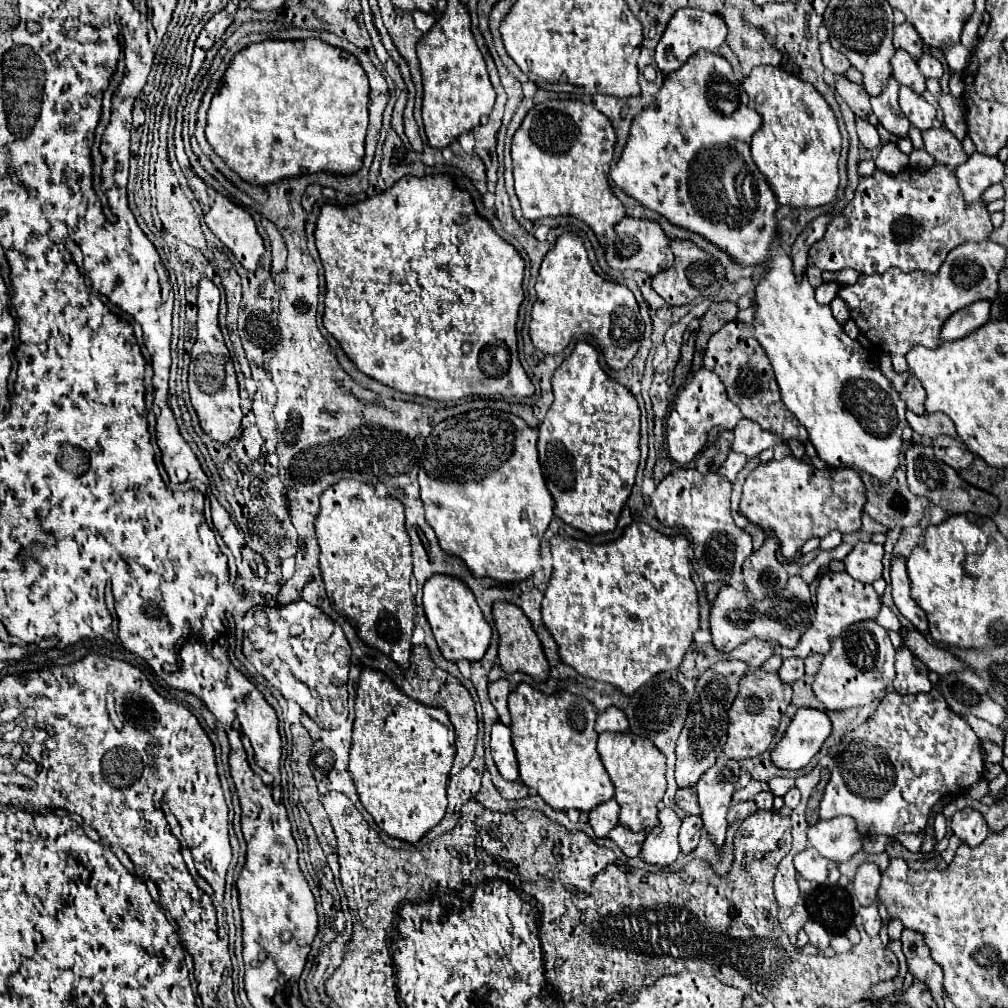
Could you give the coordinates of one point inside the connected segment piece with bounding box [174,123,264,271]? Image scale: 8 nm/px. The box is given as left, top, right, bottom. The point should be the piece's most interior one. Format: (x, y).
(235, 227)

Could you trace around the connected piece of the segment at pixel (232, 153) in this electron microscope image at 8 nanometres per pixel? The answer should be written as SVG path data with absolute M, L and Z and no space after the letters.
M320 39L250 43L232 59L218 93L212 97L206 139L224 163L252 185L328 171L352 175L362 167L368 127L368 79L356 57Z

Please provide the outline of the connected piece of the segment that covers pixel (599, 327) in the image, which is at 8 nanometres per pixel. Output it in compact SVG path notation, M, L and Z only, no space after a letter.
M562 233L540 265L536 303L532 307L530 321L530 339L538 351L556 355L576 333L592 337L604 353L608 367L620 371L636 355L642 341L644 323L632 291L598 277L588 263L582 239L572 233Z

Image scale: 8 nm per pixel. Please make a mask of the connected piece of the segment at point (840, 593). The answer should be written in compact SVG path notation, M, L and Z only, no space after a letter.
M834 571L824 573L820 577L818 589L816 589L816 617L814 617L810 629L804 633L804 637L800 637L800 641L794 649L780 647L782 657L796 656L800 659L806 659L812 653L822 653L824 655L830 649L830 641L834 637L838 637L844 627L848 627L856 621L876 619L876 615L880 611L880 605L882 605L880 595L874 591L872 585L852 579L846 571L844 573L834 573Z

